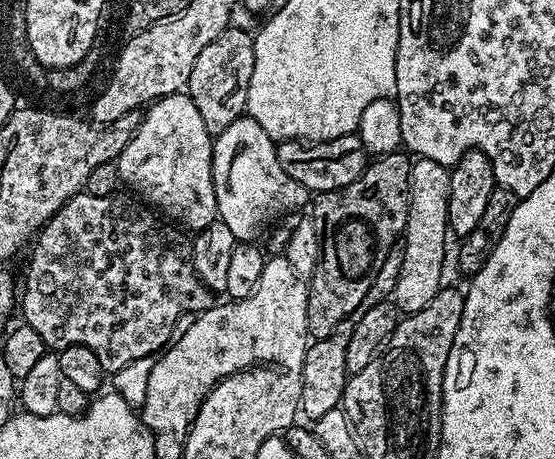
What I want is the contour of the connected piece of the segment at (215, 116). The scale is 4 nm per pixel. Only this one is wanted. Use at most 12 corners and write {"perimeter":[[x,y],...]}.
{"perimeter":[[217,34],[185,91],[211,137],[246,113],[254,35]]}

